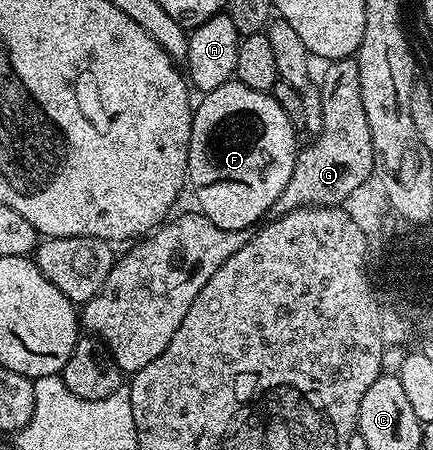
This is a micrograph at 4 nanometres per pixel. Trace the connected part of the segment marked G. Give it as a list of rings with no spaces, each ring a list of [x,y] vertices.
[[[358,58],[333,59],[326,64],[321,79],[322,114],[324,125],[319,135],[310,140],[307,148],[298,152],[293,177],[289,177],[289,185],[277,197],[273,211],[276,216],[285,215],[298,207],[330,207],[342,204],[349,193],[369,178],[376,165],[373,137],[369,133],[369,117],[365,117],[365,105],[361,101],[361,73]]]

